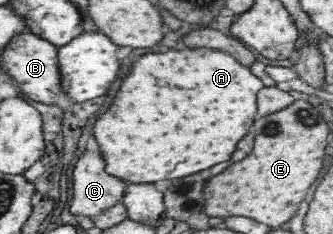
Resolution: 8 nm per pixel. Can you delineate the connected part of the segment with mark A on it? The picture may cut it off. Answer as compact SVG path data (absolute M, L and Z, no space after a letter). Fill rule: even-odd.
M187 48L181 52L171 50L165 54L141 56L121 82L111 108L97 120L95 126L95 136L105 152L109 172L129 182L147 184L185 178L227 162L255 122L257 96L263 88L265 84L259 76L223 50Z

